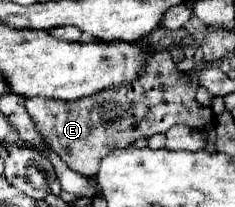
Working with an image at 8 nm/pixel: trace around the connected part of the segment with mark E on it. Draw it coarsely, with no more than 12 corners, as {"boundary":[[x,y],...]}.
{"boundary":[[156,51],[136,81],[26,101],[76,173],[172,125],[214,127],[198,81]]}

